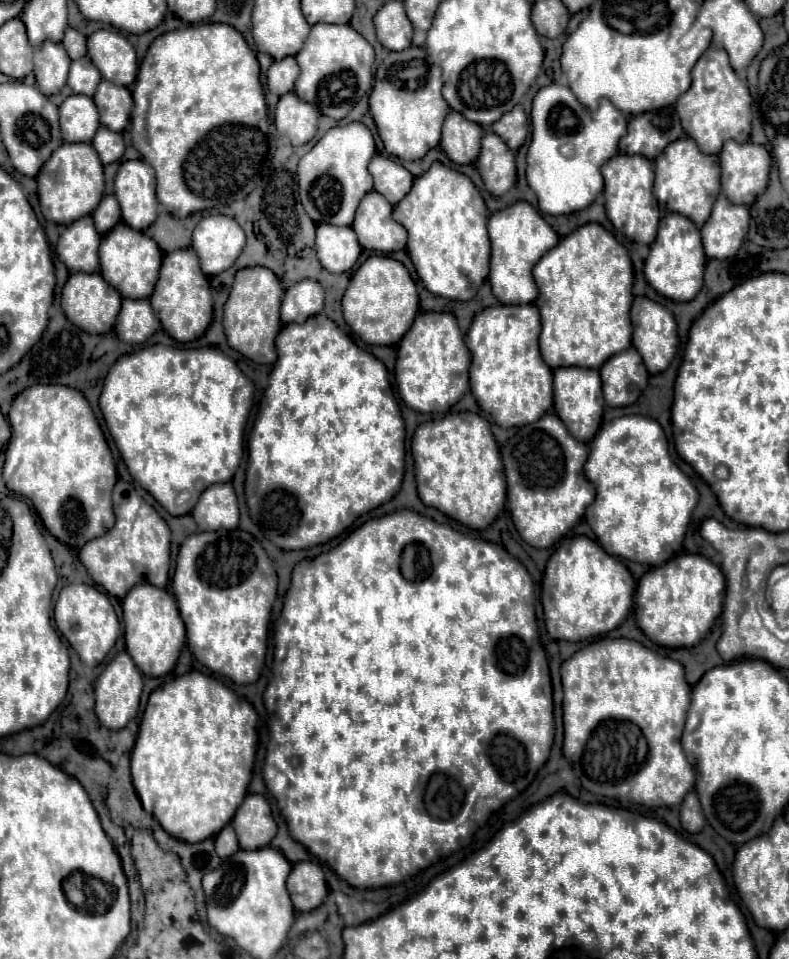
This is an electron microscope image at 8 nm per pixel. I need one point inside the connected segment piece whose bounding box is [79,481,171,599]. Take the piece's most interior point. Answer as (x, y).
(136, 550)

